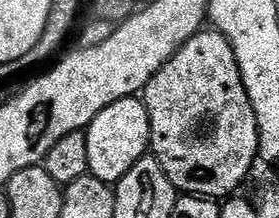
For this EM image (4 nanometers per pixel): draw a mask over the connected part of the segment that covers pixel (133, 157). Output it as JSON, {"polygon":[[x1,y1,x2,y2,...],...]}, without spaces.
{"polygon":[[132,97,113,101,87,128,87,140,89,141,89,165,87,170,90,175,112,185,119,182,148,154,151,146,151,134,149,133,149,113,145,109,142,98]]}

